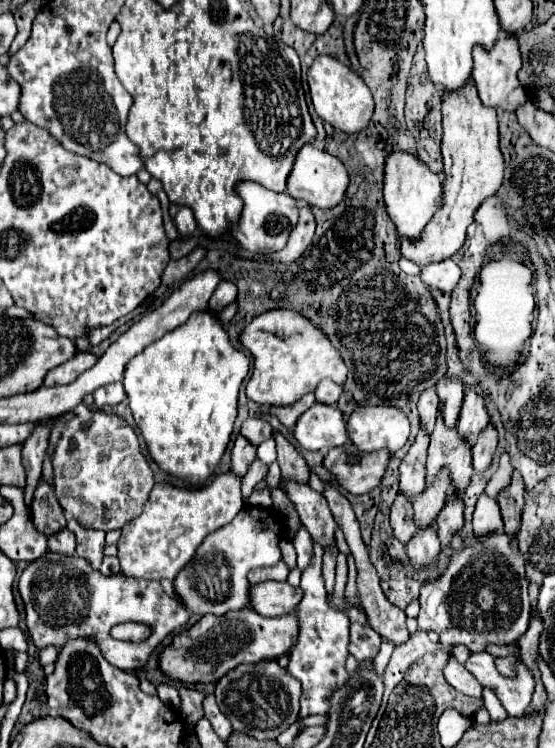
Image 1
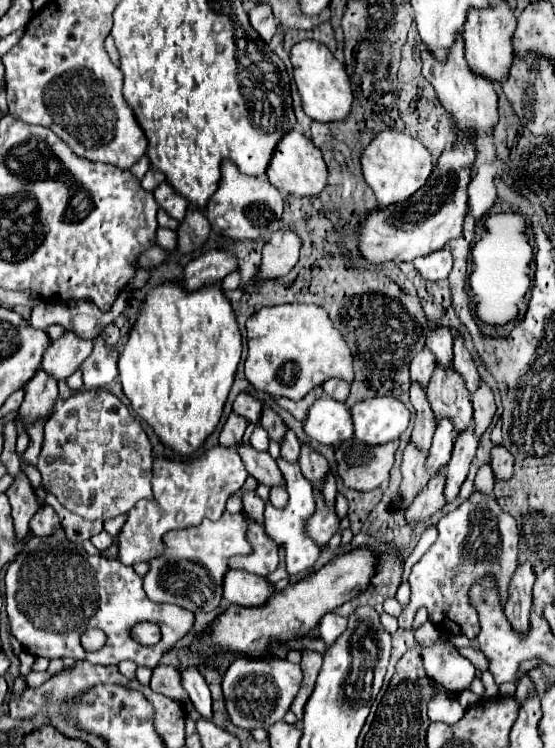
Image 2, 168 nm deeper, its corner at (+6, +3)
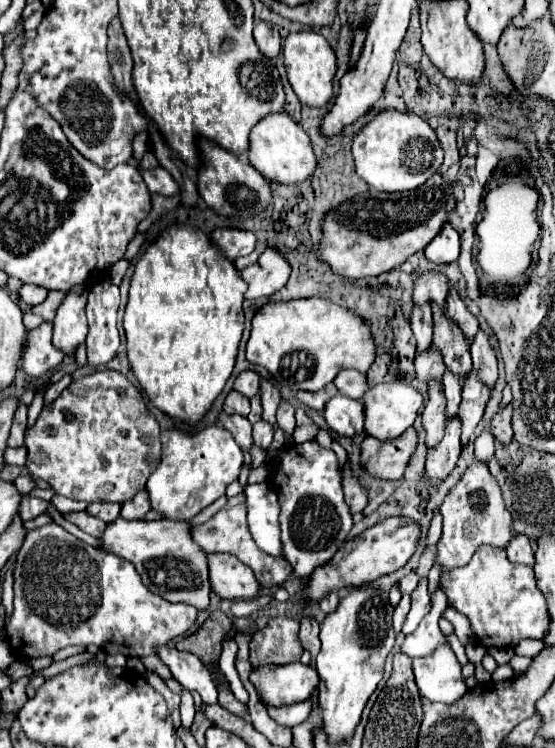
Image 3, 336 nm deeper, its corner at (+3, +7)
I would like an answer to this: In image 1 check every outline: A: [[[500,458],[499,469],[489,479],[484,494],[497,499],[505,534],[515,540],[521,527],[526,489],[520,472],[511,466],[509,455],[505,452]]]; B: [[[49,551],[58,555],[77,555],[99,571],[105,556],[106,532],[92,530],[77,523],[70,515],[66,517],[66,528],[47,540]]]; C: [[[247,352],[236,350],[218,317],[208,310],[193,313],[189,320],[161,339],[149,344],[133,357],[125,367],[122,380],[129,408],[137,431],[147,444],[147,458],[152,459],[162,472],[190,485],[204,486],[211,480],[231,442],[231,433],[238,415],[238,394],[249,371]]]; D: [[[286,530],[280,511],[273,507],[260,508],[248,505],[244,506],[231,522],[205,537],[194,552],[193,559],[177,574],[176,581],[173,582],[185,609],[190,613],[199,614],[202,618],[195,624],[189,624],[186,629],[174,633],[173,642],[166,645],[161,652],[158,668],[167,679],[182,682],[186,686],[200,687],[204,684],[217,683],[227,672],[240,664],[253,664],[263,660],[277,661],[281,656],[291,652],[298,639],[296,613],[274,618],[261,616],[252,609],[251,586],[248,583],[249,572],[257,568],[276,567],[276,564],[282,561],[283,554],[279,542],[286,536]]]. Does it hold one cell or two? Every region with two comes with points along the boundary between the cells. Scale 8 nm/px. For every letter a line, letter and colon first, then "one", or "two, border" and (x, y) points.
A: two, border (514, 471), (510, 483), (496, 498)
B: two, border (66, 528), (75, 537), (76, 554)
C: one
D: two, border (251, 609), (244, 607), (229, 610), (222, 615), (205, 613), (202, 616)

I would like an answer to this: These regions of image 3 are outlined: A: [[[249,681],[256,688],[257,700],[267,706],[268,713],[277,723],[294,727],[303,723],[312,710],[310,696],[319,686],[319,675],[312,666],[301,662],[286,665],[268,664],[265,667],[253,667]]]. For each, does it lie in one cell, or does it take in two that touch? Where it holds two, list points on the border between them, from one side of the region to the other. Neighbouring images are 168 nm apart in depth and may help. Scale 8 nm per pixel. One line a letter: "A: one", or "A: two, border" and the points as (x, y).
A: two, border (308, 700), (280, 707), (268, 707)

